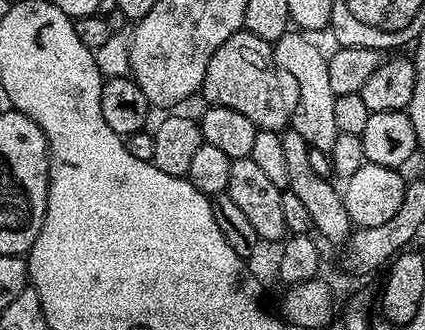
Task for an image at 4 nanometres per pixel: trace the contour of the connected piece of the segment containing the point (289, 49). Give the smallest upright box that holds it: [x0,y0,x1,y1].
[272,30,338,152]

